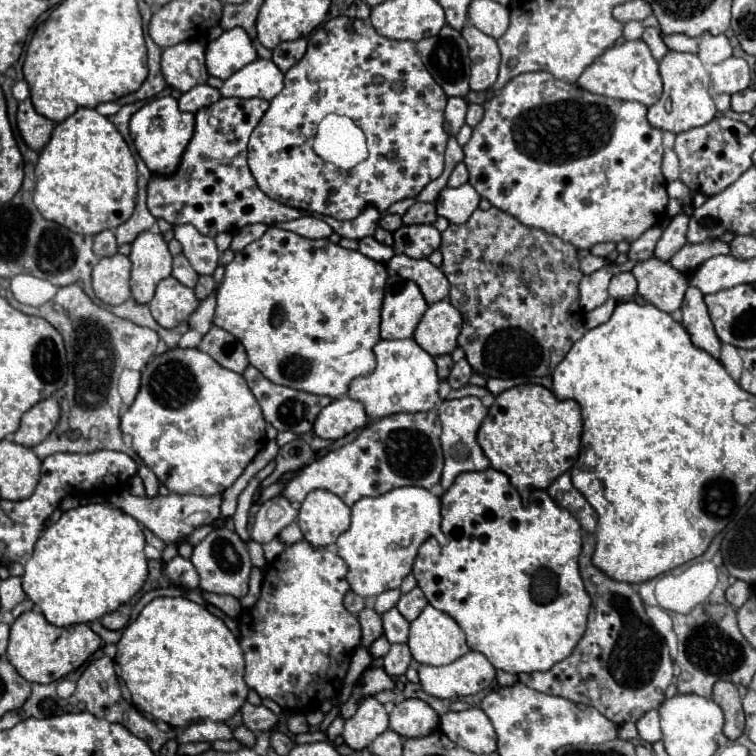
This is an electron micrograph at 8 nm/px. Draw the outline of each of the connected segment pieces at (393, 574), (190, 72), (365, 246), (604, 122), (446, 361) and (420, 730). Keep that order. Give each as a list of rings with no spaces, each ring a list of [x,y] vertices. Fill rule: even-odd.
[[[403,486],[383,496],[361,498],[351,508],[351,526],[343,532],[335,550],[349,566],[347,582],[351,590],[363,598],[377,596],[385,590],[399,588],[403,578],[411,574],[419,546],[433,536],[441,536],[439,498],[425,488]]]
[[[187,40],[163,50],[161,70],[167,84],[179,92],[189,92],[197,84],[205,84],[209,74],[205,67],[206,43]]]
[[[367,236],[367,238],[359,240],[359,252],[365,254],[367,258],[375,260],[375,262],[381,262],[381,264],[385,264],[395,254],[393,248],[377,242],[373,236]]]
[[[527,72],[509,80],[497,96],[485,100],[483,108],[483,120],[463,146],[469,184],[481,198],[513,214],[523,226],[545,230],[589,250],[599,242],[635,242],[663,218],[669,202],[667,180],[661,172],[663,132],[649,126],[645,104],[591,94],[577,84],[555,80],[549,72]],[[547,82],[555,86],[551,96],[545,96]]]
[[[445,354],[445,356],[437,356],[437,358],[435,358],[435,364],[437,364],[437,376],[439,376],[439,380],[445,380],[445,378],[449,376],[451,368],[453,368],[453,360],[451,360],[451,356],[449,356],[449,354]]]
[[[409,698],[389,714],[389,728],[405,738],[421,738],[439,726],[437,712],[419,698]]]

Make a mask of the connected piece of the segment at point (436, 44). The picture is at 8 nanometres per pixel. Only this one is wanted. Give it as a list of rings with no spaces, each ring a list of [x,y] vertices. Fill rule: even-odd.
[[[443,26],[437,36],[417,42],[417,52],[447,96],[469,94],[469,48],[461,32]]]

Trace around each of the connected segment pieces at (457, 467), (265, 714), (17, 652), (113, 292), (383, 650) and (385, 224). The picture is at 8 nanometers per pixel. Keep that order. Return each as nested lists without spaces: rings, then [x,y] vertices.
[[[465,396],[459,400],[443,400],[439,406],[439,420],[443,426],[441,432],[441,446],[445,454],[445,468],[443,468],[443,478],[441,484],[447,490],[455,478],[463,472],[477,472],[477,470],[487,470],[491,462],[485,458],[481,446],[477,444],[477,430],[487,416],[487,408],[483,408],[481,400],[475,396]]]
[[[249,702],[243,704],[241,716],[245,728],[249,728],[251,732],[269,732],[277,724],[277,716],[271,710],[267,710],[265,706],[253,706]]]
[[[31,610],[31,612],[23,612],[11,626],[7,660],[15,666],[15,670],[27,682],[51,684],[67,676],[69,672],[77,670],[81,664],[85,664],[101,646],[103,646],[101,636],[95,634],[87,624],[73,624],[67,628],[57,628],[49,624],[43,614]]]
[[[115,254],[101,258],[99,264],[93,268],[95,296],[111,306],[123,304],[131,296],[129,270],[131,270],[131,262],[127,256]]]
[[[381,636],[381,638],[377,638],[377,640],[371,644],[369,652],[373,654],[373,658],[377,658],[377,656],[385,656],[385,654],[389,652],[389,648],[391,648],[389,640],[387,640],[385,636]]]
[[[383,214],[379,220],[379,226],[389,232],[395,232],[403,226],[403,222],[401,222],[401,216],[397,216],[397,214]]]

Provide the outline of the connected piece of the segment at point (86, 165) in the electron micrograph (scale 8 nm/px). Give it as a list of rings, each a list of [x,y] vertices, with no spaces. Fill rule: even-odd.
[[[79,108],[73,116],[59,122],[53,130],[49,144],[41,150],[39,162],[35,166],[37,186],[33,192],[33,202],[45,220],[57,222],[75,234],[95,236],[103,230],[113,230],[127,222],[135,208],[137,194],[137,166],[135,158],[119,134],[119,130],[93,108]]]

